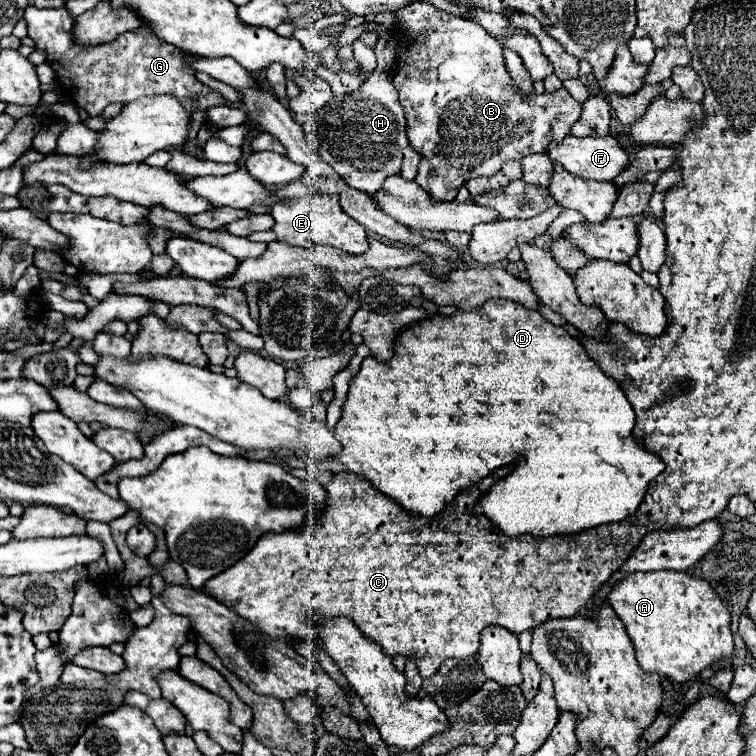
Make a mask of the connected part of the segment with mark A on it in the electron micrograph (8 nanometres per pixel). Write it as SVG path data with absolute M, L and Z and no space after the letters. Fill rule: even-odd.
M634 572L614 586L608 596L610 606L624 622L626 632L634 644L636 660L648 674L660 674L674 682L686 682L696 678L706 668L712 668L718 660L730 658L734 652L734 640L730 632L730 610L708 582L690 576L688 572Z

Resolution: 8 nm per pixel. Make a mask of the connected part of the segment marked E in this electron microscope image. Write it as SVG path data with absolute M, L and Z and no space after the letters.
M312 194L306 198L294 198L288 204L276 204L270 212L276 220L274 234L276 240L292 244L292 246L314 246L314 244L326 244L332 248L340 248L348 254L362 254L368 250L368 234L366 228L358 222L354 222L338 202L336 194Z

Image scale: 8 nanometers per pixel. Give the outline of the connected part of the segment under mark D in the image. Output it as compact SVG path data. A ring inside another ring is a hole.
M492 298L484 306L472 310L472 312L456 312L452 316L440 316L434 314L428 320L422 320L410 328L406 328L400 338L396 340L396 354L390 362L376 362L372 356L368 356L362 362L360 372L350 382L348 398L342 406L342 418L336 424L334 436L342 444L342 454L338 460L354 474L364 476L370 484L374 484L382 494L392 498L396 504L400 504L406 512L412 512L414 516L434 516L444 510L454 496L477 484L484 476L488 476L492 470L514 464L514 470L498 480L488 492L476 504L472 514L484 514L498 530L506 532L506 536L520 536L520 534L534 534L534 536L564 536L564 534L578 534L582 530L608 524L608 522L620 522L636 512L640 506L648 484L652 478L656 478L664 470L664 462L652 452L648 452L640 442L636 442L632 428L636 424L634 410L628 404L624 390L616 380L606 376L600 366L586 354L586 348L574 340L566 328L550 324L540 312L532 312L524 308L522 304L516 304L514 300L504 298Z

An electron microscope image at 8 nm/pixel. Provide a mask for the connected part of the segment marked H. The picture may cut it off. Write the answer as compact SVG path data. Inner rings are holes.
M394 32L380 36L374 46L378 66L370 78L354 92L332 96L316 114L320 156L332 168L348 168L348 184L370 196L380 192L384 180L398 174L402 168L402 150L408 146L406 116L398 102L398 92L392 86L392 66L396 58Z

